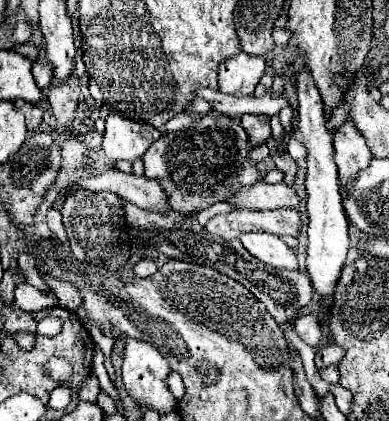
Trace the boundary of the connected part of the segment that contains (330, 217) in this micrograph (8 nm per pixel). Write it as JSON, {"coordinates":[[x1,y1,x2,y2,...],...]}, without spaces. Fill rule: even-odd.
{"coordinates":[[301,70,295,76,295,88,297,88,297,136,301,144,307,148,307,176,305,176,305,188,307,188,307,218,309,218,309,246,307,246,307,272,311,278,311,284,317,294,323,296,327,304,333,300,335,282,341,276,341,268,349,250,349,234,347,226,349,220,345,216,341,194,339,194,339,172,335,166,335,148,333,148,333,134,329,134,327,128,327,116,323,112,323,100,321,94,313,82,313,76,309,70]]}

